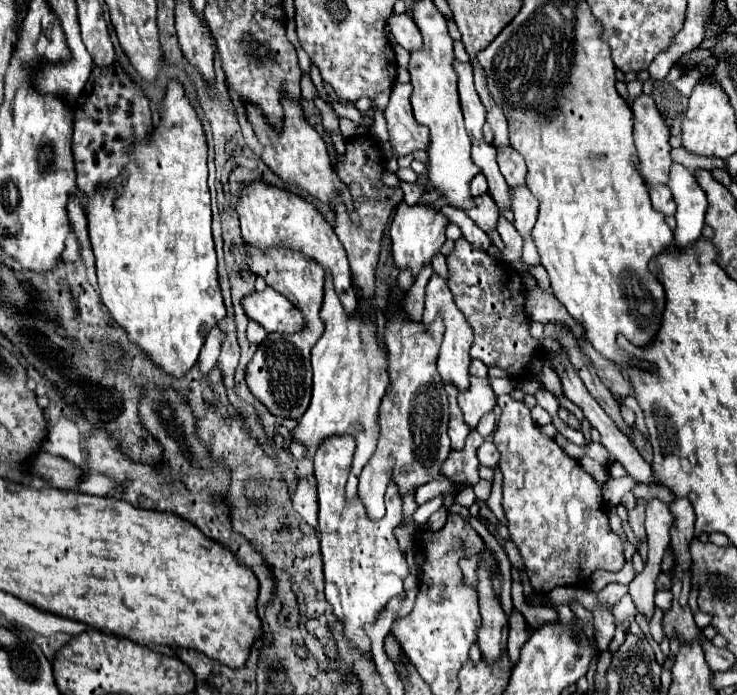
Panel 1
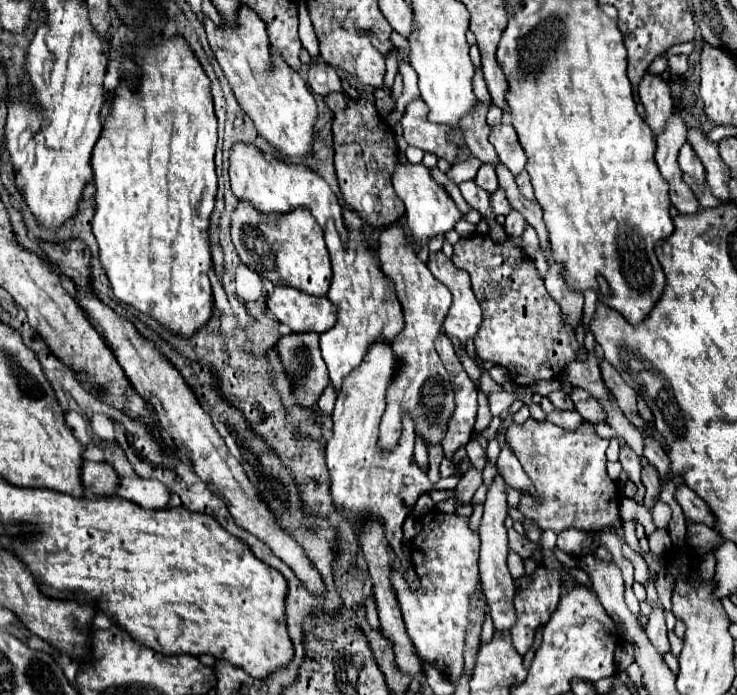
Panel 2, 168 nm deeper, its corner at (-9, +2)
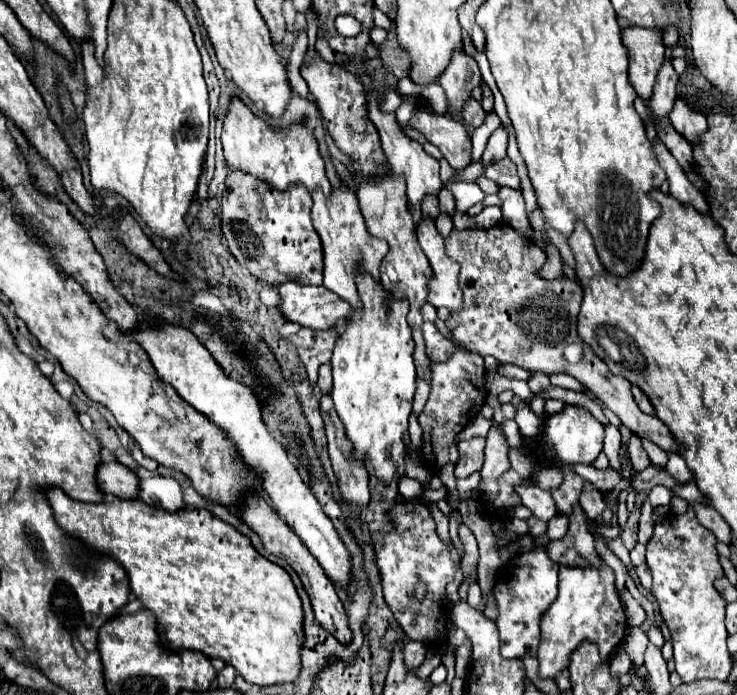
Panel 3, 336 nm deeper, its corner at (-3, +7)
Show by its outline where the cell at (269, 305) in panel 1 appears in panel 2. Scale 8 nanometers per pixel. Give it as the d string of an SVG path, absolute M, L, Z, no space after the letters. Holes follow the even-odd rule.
M276 286L266 300L268 310L292 332L326 332L334 326L334 304L326 296L310 296L290 286Z

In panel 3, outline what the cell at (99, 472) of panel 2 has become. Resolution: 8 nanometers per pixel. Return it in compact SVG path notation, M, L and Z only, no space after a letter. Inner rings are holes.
M118 461L100 463L96 469L96 483L102 493L114 495L120 499L134 499L136 497L136 473L124 467Z

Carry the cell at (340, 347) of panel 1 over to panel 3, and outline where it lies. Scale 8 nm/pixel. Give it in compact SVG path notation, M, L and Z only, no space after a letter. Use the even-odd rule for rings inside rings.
M332 189L328 199L322 195L322 191L314 191L312 199L312 223L324 247L324 287L348 301L352 305L352 311L362 309L356 287L356 271L364 269L376 281L380 281L380 263L388 253L388 243L368 235L364 217L358 207L358 199L350 189Z

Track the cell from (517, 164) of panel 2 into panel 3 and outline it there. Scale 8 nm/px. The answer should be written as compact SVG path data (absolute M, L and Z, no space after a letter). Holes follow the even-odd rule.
M472 99L472 103L468 103L468 107L464 107L464 121L472 127L480 127L484 123L484 119L486 119L486 111L482 109L482 105L476 99Z

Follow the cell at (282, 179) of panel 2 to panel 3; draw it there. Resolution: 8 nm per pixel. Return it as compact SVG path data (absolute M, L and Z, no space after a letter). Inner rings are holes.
M232 99L228 115L224 119L222 145L230 173L248 173L278 191L286 191L292 185L304 185L310 193L320 187L324 195L330 195L330 183L324 171L324 161L318 153L318 143L314 135L302 125L292 125L288 129L270 129L240 99Z

